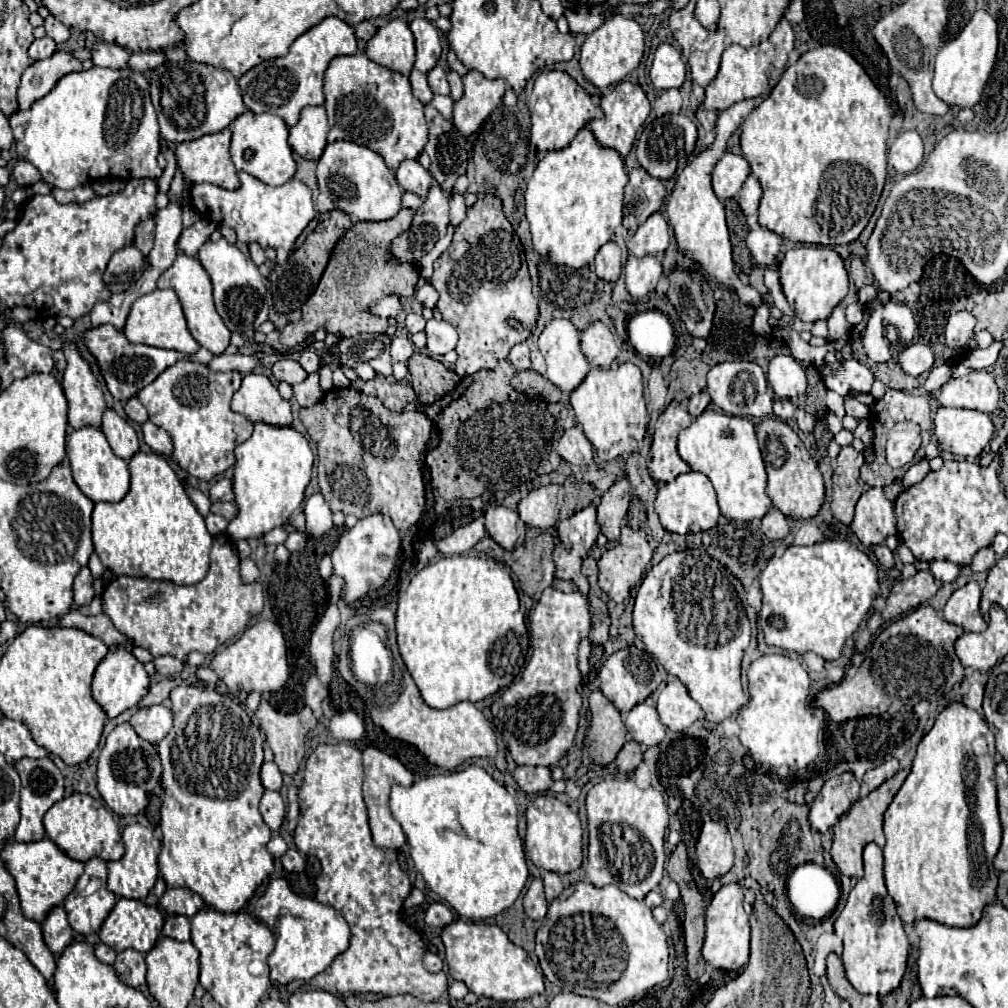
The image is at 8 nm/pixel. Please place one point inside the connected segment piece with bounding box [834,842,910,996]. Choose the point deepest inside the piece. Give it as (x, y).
(875, 952)

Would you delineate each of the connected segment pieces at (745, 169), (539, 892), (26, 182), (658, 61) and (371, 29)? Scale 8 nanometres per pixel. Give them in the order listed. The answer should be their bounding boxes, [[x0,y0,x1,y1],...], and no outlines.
[[712,152,750,200],[524,878,548,920],[12,160,42,188],[650,44,686,90],[354,20,378,40]]

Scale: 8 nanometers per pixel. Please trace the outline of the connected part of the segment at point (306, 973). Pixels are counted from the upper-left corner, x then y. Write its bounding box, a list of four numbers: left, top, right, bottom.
[254,878,350,984]

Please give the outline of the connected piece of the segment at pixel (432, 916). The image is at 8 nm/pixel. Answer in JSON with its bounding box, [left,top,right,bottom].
[426,902,454,928]

